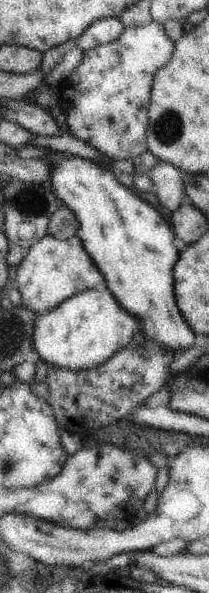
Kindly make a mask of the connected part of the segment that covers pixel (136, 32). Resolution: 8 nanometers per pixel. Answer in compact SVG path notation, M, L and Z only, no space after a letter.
M151 21L144 27L126 28L111 44L84 52L83 62L58 86L60 105L72 136L93 146L109 159L122 161L135 158L148 149L148 106L154 76L171 60L175 39L170 38L162 24Z

